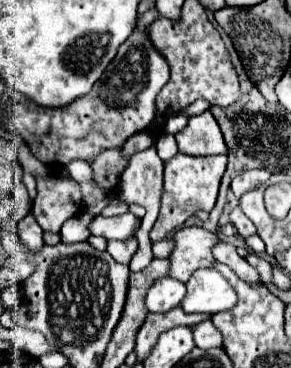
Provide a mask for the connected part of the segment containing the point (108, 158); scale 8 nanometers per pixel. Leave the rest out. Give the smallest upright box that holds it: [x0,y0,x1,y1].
[91,147,129,195]

